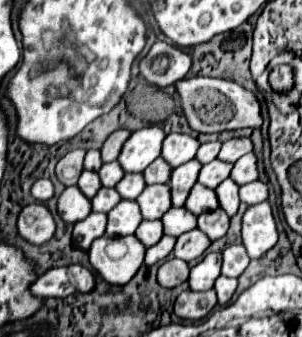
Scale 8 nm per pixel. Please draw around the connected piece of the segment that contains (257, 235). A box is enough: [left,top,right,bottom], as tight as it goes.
[242,202,278,258]

